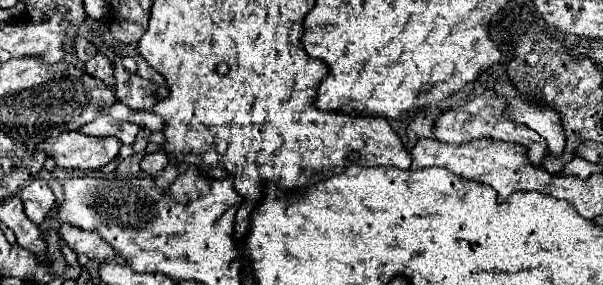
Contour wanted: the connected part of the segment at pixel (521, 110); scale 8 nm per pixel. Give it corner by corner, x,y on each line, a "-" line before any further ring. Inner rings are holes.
500,78
494,90
508,104
508,118
538,132
546,140
550,152
560,156
564,150
564,130
560,128
560,116
556,116
552,108
536,108
536,104
524,104
524,100
516,100
516,92
508,88
508,78

